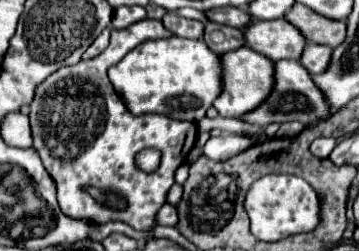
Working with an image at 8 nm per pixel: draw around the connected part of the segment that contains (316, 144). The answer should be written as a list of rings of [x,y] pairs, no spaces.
[[[316,138],[316,140],[310,144],[310,152],[312,152],[316,158],[328,158],[328,154],[332,152],[334,146],[336,146],[336,140],[334,140],[334,138]]]

